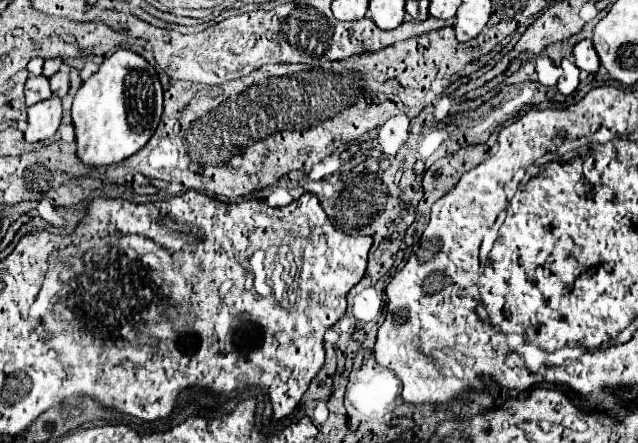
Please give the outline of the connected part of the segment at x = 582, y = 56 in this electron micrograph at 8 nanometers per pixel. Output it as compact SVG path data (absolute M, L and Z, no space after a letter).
M581 40L579 44L575 44L573 60L581 70L587 70L591 74L595 74L599 70L599 56L595 54L591 40Z

